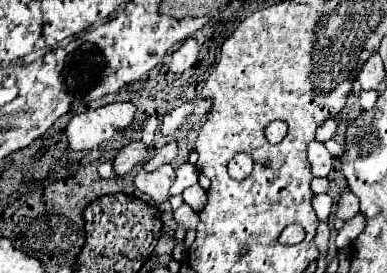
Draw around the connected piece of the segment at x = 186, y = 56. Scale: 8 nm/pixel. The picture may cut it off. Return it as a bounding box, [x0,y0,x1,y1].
[169,38,201,74]

